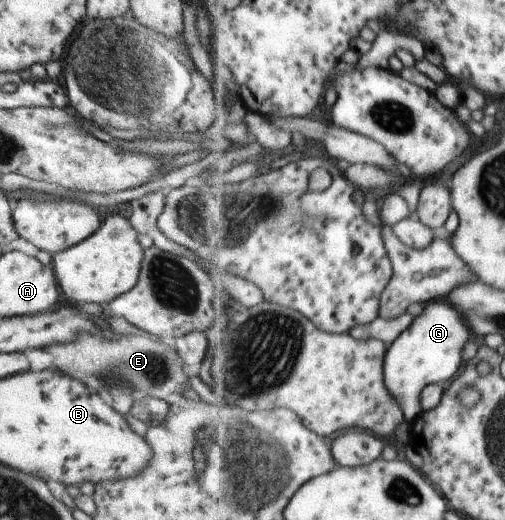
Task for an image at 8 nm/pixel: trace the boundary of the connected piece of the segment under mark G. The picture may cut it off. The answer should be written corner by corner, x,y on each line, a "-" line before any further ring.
437,300
425,305
416,324
405,332
387,354
386,386
406,413
406,420
415,423
423,414
422,396
431,384
448,385
461,370
463,348
471,337
471,330
462,313
447,300

